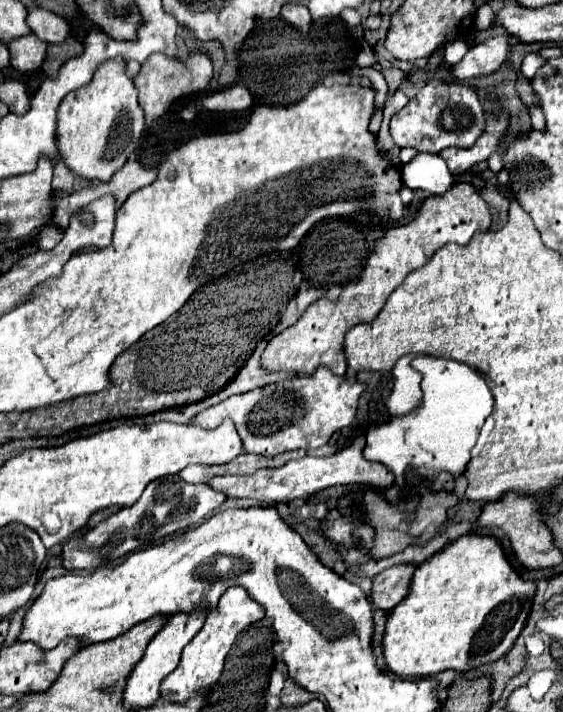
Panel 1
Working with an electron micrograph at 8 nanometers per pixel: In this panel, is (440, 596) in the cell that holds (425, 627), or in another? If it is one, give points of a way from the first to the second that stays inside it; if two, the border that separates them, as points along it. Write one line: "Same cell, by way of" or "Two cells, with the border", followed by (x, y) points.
Same cell, by way of (425, 613)

